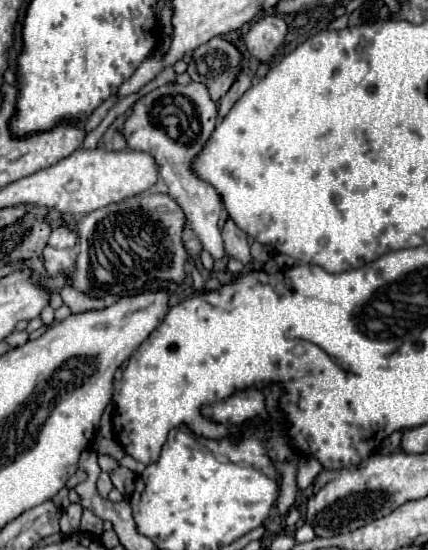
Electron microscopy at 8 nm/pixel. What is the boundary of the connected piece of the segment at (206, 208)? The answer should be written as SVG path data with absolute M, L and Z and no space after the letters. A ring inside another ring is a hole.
M169 83L159 89L153 89L145 97L141 97L133 105L131 115L119 127L119 133L125 137L129 149L153 153L153 157L157 157L159 177L167 183L169 195L185 211L187 224L183 237L185 238L185 247L191 253L189 264L192 268L193 288L196 292L205 290L205 281L202 276L199 276L196 269L195 257L201 251L207 251L213 259L221 259L225 255L221 231L217 227L217 221L219 221L219 215L223 209L221 197L217 197L217 191L211 185L205 185L205 181L197 179L197 175L189 169L189 161L193 161L193 157L203 149L205 141L209 139L211 131L215 129L215 121L217 121L217 107L211 101L205 85L201 85L201 83L189 83L189 85ZM171 117L177 119L175 125L171 125Z

